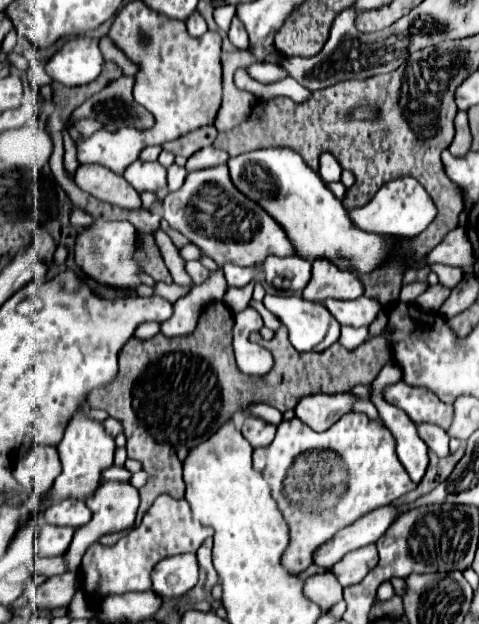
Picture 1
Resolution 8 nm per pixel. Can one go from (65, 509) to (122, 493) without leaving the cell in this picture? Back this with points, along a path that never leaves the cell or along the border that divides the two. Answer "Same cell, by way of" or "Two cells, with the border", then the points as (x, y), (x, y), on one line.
Two cells, with the border (75, 529), (84, 527), (92, 519), (92, 511), (88, 508), (86, 501)

